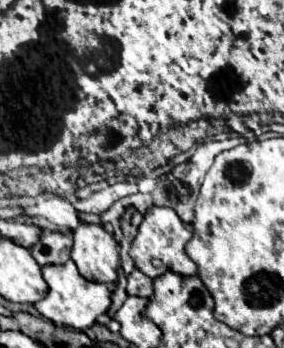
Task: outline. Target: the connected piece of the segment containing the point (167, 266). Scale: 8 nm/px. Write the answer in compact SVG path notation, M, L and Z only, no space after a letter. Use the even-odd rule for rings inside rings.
M151 207L147 217L143 219L139 231L137 231L137 237L131 243L129 253L135 261L135 267L151 279L159 277L159 273L163 273L163 271L173 271L173 273L183 275L183 277L193 277L193 275L197 275L197 267L185 253L185 243L189 239L191 239L191 231L185 227L185 223L179 219L179 215L173 209L169 209L169 207ZM153 259L159 259L161 267L155 267Z

